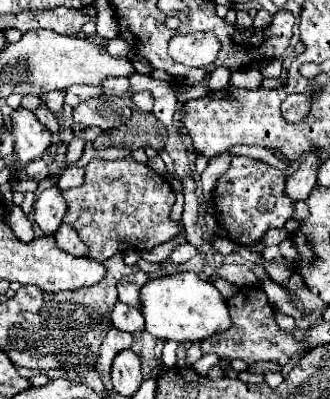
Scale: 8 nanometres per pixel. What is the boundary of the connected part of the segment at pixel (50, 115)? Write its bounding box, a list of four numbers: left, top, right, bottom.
[34,108,58,134]

